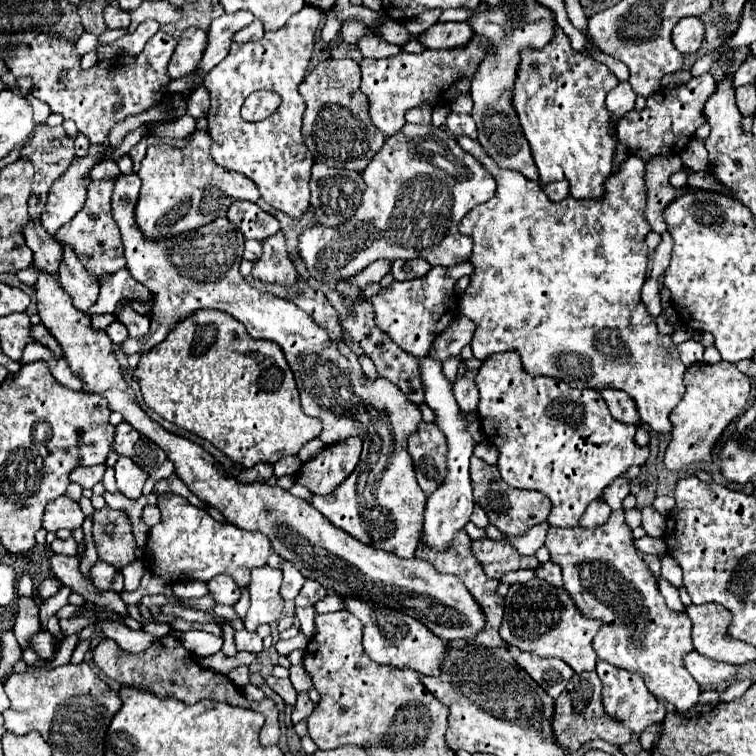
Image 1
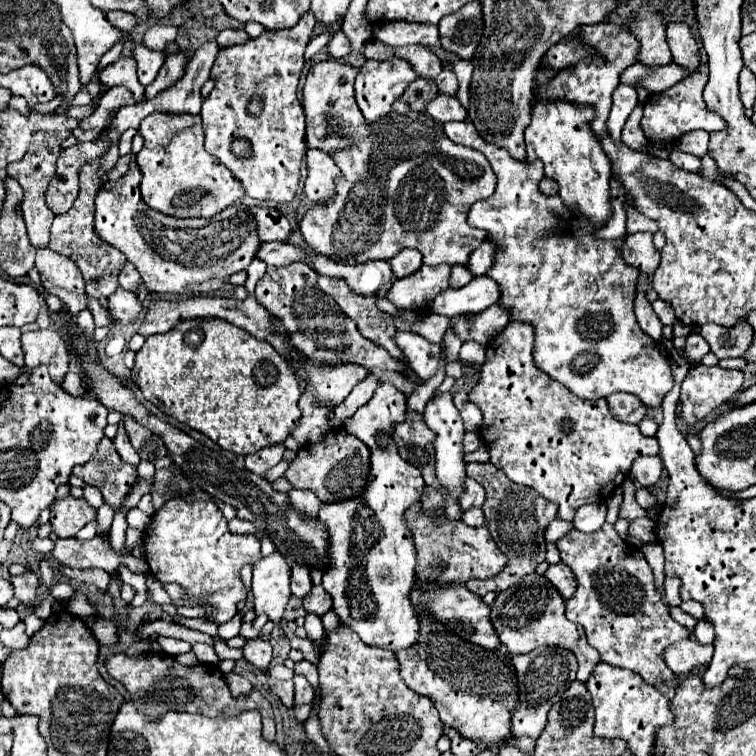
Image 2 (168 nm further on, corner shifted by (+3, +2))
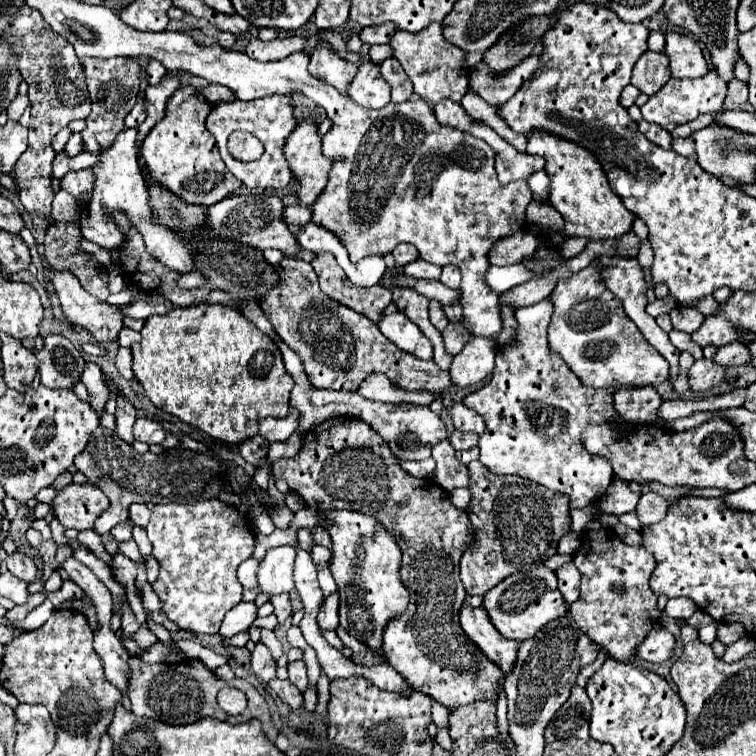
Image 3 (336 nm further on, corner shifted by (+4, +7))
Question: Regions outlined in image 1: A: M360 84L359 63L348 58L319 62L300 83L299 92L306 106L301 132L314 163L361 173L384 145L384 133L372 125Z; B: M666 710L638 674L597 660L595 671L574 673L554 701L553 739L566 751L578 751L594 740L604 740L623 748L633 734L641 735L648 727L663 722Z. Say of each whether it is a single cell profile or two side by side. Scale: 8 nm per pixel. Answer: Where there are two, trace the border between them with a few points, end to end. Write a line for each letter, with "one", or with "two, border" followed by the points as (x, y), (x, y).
A: one
B: two, border (595, 671), (597, 678), (601, 682), (602, 710), (610, 718), (621, 723), (632, 734)

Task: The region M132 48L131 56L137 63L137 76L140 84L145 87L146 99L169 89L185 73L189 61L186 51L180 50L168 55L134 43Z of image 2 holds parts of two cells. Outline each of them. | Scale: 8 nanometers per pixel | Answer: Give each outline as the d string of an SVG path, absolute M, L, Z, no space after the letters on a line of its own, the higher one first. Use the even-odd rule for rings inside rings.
M134 44L131 56L137 63L137 76L141 85L146 87L155 80L161 66L165 63L167 54L150 50L147 47Z
M180 50L178 53L167 54L165 63L161 66L155 80L145 87L145 98L158 96L159 92L169 89L175 81L179 81L185 73L188 61L186 51Z

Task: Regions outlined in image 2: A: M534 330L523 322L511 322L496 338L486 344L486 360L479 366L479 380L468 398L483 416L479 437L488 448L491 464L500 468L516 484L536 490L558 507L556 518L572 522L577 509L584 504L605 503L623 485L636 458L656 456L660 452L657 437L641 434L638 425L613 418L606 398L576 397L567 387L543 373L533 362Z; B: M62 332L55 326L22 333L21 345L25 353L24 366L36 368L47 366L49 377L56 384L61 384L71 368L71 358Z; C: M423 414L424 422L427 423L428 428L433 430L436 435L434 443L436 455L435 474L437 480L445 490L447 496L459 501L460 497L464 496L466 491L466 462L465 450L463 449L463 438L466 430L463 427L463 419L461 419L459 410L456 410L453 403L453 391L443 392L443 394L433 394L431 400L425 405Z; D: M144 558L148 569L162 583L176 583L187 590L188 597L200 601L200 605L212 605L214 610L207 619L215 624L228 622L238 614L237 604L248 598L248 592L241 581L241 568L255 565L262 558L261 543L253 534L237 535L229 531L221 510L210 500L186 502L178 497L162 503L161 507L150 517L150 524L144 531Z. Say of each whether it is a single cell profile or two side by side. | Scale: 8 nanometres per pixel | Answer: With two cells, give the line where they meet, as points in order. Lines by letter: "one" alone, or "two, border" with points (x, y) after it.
A: one
B: one
C: one
D: one

